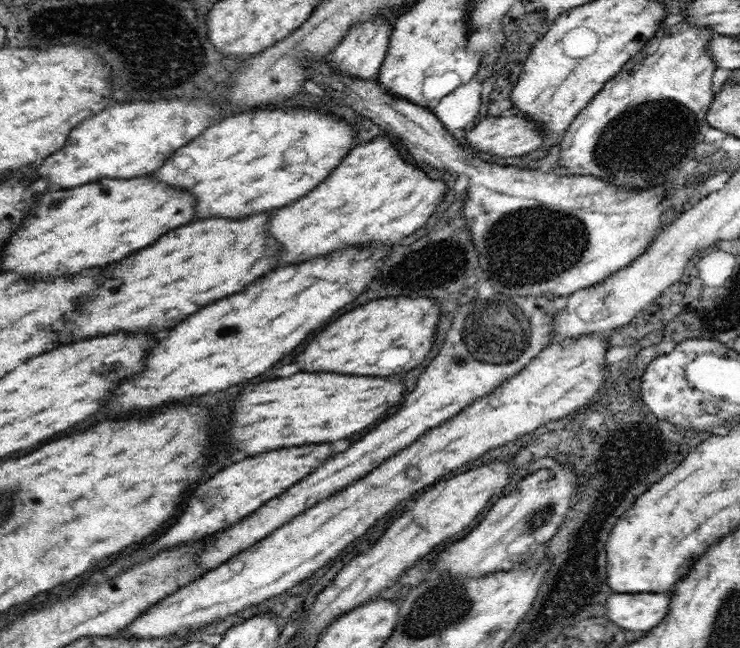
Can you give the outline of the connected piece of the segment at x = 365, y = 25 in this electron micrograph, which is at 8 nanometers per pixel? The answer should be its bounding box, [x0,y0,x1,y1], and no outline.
[330,17,390,80]

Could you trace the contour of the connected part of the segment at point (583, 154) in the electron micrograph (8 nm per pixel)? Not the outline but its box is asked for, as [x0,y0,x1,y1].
[559,16,718,190]

